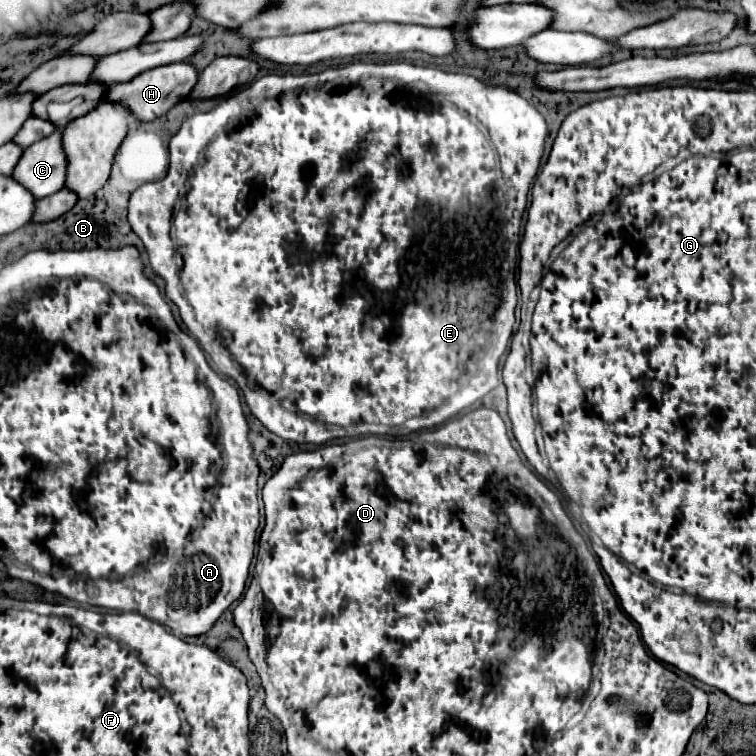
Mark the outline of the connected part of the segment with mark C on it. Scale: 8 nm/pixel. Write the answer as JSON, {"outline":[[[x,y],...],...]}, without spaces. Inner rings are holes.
{"outline":[[[55,129],[49,137],[33,143],[23,151],[13,171],[13,177],[25,183],[37,199],[53,195],[65,185],[67,155],[61,139],[61,129]]]}

